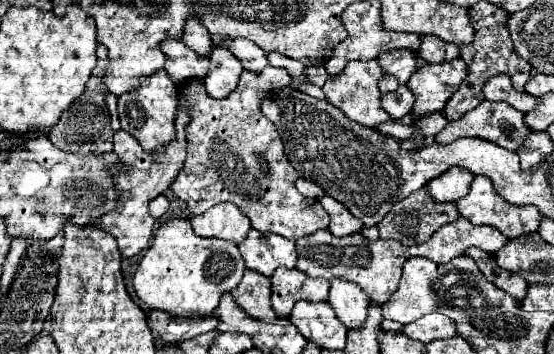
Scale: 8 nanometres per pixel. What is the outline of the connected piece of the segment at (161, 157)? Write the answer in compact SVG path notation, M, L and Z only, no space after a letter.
M179 93L177 103L179 103L177 115L175 115L175 133L177 135L169 145L165 145L157 151L143 151L143 147L137 143L137 139L133 139L133 135L125 133L123 129L113 135L113 147L115 147L113 153L119 155L119 165L109 165L109 173L113 175L117 193L123 197L121 197L121 201L117 201L117 207L113 211L91 221L91 225L101 227L103 231L111 233L119 245L121 257L125 257L125 259L137 255L141 249L147 247L147 243L153 235L153 225L155 225L155 219L147 211L151 195L163 195L183 167L183 161L187 155L185 127L189 123L189 105L187 105L187 99L183 97L183 93Z

